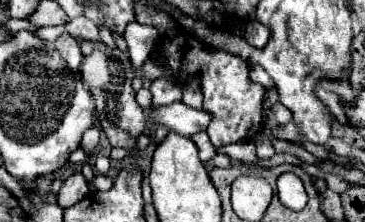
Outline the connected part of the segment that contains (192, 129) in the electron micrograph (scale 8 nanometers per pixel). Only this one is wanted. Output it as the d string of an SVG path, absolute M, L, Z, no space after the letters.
M174 102L168 106L152 106L150 122L166 126L170 132L176 132L176 134L188 138L200 130L206 130L210 116L208 116L208 112L194 110L182 102Z

